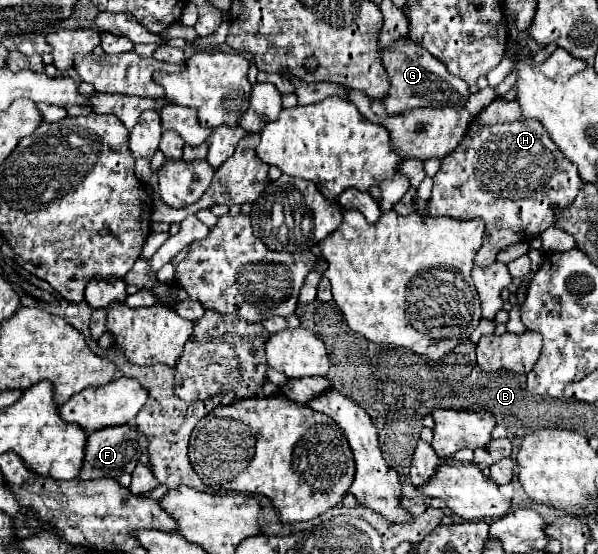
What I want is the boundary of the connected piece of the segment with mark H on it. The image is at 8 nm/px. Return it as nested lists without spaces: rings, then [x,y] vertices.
[[[492,100],[470,124],[462,144],[450,156],[442,158],[440,170],[434,176],[432,196],[428,200],[430,216],[452,216],[452,218],[482,218],[486,234],[482,248],[476,252],[476,266],[490,266],[496,260],[498,250],[516,244],[530,242],[550,228],[556,220],[556,208],[564,208],[574,200],[582,188],[582,178],[570,160],[562,156],[558,146],[550,140],[546,128],[538,120],[526,120],[520,112],[518,100]]]

